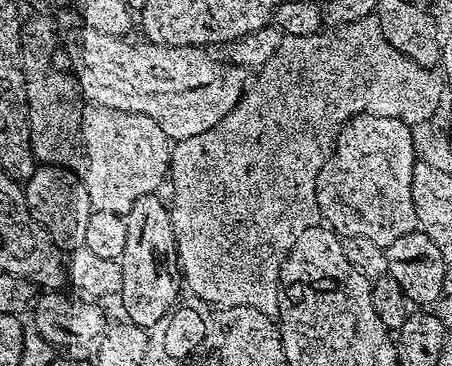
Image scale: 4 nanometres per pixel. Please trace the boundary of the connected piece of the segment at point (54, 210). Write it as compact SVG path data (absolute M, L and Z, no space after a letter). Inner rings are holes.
M38 166L30 179L25 181L24 191L28 210L44 230L54 237L54 243L62 250L73 250L84 245L84 229L91 214L90 199L85 183L70 173L66 166Z

